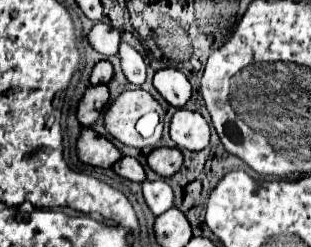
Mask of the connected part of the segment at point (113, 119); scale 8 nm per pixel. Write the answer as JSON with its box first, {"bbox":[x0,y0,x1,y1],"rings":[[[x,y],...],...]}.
{"bbox":[104,88,162,148],"rings":[[[142,88],[126,90],[114,102],[108,104],[108,108],[104,112],[104,126],[106,126],[108,134],[112,134],[118,142],[122,142],[126,146],[156,148],[158,140],[160,140],[158,134],[152,138],[142,138],[136,132],[136,122],[146,112],[152,112],[152,110],[162,114],[162,106],[152,98],[152,94],[148,94]]]}

